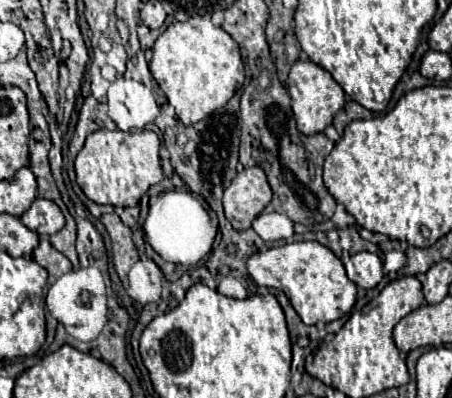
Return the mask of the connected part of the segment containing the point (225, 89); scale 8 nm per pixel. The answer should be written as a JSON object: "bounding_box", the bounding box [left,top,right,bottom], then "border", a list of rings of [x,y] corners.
{"bounding_box":[150,17,244,125],"border":[[[192,17],[184,23],[168,25],[168,29],[156,39],[152,51],[154,51],[154,57],[150,61],[150,71],[156,83],[160,85],[160,89],[166,93],[168,103],[174,107],[178,119],[184,125],[194,125],[206,115],[210,115],[214,109],[220,109],[222,105],[226,105],[236,93],[236,89],[240,89],[244,83],[244,63],[242,63],[236,41],[222,27],[214,25],[212,19],[208,17]]]}

